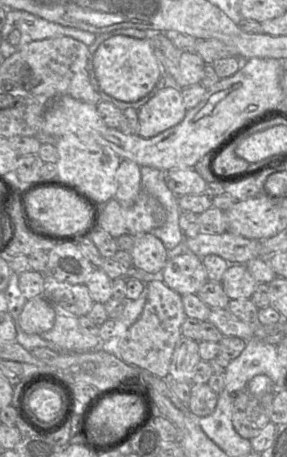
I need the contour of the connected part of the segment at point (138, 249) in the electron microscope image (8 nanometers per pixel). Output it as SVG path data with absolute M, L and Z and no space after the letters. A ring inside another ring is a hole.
M152 233L135 237L130 254L134 267L153 276L160 275L168 260L168 250Z

